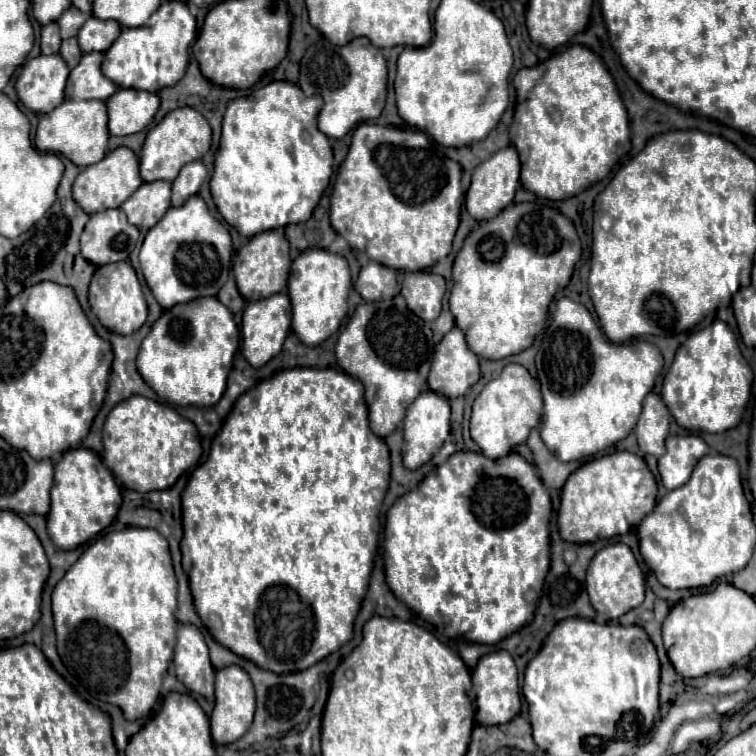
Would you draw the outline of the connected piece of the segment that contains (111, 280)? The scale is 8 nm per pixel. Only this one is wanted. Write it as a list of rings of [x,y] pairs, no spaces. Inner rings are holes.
[[[129,260],[99,266],[95,270],[91,286],[89,286],[89,304],[105,328],[123,336],[137,332],[147,320],[147,302]]]

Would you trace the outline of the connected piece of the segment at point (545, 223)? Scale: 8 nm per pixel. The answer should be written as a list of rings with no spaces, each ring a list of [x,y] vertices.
[[[521,202],[521,204],[511,204],[507,206],[507,210],[503,210],[499,216],[495,216],[493,220],[487,220],[487,222],[481,222],[463,242],[463,248],[459,250],[457,258],[455,258],[455,264],[453,264],[453,288],[451,288],[451,296],[449,296],[449,308],[451,308],[451,314],[455,316],[455,324],[465,332],[465,338],[467,338],[467,346],[471,346],[471,350],[475,350],[477,356],[481,358],[491,358],[491,360],[501,360],[501,358],[507,358],[507,356],[513,356],[513,354],[519,354],[523,350],[527,350],[531,344],[533,344],[533,338],[545,328],[545,322],[547,322],[547,310],[549,310],[549,304],[553,300],[553,296],[563,290],[569,280],[571,280],[571,274],[573,274],[573,268],[575,268],[575,262],[581,258],[581,242],[579,242],[579,236],[577,236],[577,230],[573,226],[573,222],[563,216],[561,212],[549,208],[549,206],[543,206],[543,204],[533,204],[533,202]]]

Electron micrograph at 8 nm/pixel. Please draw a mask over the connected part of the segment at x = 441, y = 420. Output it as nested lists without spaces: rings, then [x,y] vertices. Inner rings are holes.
[[[425,390],[411,402],[405,410],[405,420],[403,420],[403,466],[409,470],[415,470],[423,464],[427,464],[433,454],[441,448],[445,438],[449,436],[449,400],[435,394],[433,390]]]

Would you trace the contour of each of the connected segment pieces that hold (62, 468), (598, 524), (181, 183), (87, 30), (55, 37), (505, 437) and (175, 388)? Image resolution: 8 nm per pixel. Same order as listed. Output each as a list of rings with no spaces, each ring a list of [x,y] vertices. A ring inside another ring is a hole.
[[[73,448],[55,464],[53,484],[53,520],[47,514],[47,530],[53,544],[61,550],[75,550],[105,530],[117,516],[121,506],[121,488],[115,476],[103,464],[101,456],[87,448]]]
[[[613,452],[583,464],[567,478],[557,514],[561,538],[575,544],[627,534],[655,506],[657,482],[645,460],[633,452]]]
[[[195,160],[195,162],[189,162],[187,166],[183,166],[179,176],[173,180],[171,206],[181,206],[189,196],[197,194],[205,178],[207,178],[207,168],[201,160]]]
[[[91,16],[79,30],[77,38],[79,38],[79,46],[83,52],[93,52],[93,50],[105,52],[119,34],[121,34],[119,22],[115,22],[115,20],[103,22],[103,20]]]
[[[57,22],[43,26],[43,30],[41,30],[41,52],[43,54],[55,54],[55,52],[59,52],[59,46],[61,46],[61,36],[59,36]]]
[[[507,364],[497,378],[485,384],[481,394],[473,402],[471,438],[487,458],[507,456],[517,444],[523,444],[527,440],[529,430],[539,424],[541,412],[543,400],[539,382],[521,364]]]
[[[197,298],[187,304],[173,306],[171,310],[163,312],[163,316],[153,324],[149,336],[143,340],[139,356],[137,356],[137,370],[143,380],[167,402],[177,406],[213,406],[225,392],[227,374],[233,364],[235,350],[239,346],[239,330],[233,320],[233,314],[227,306],[223,306],[217,298]]]

